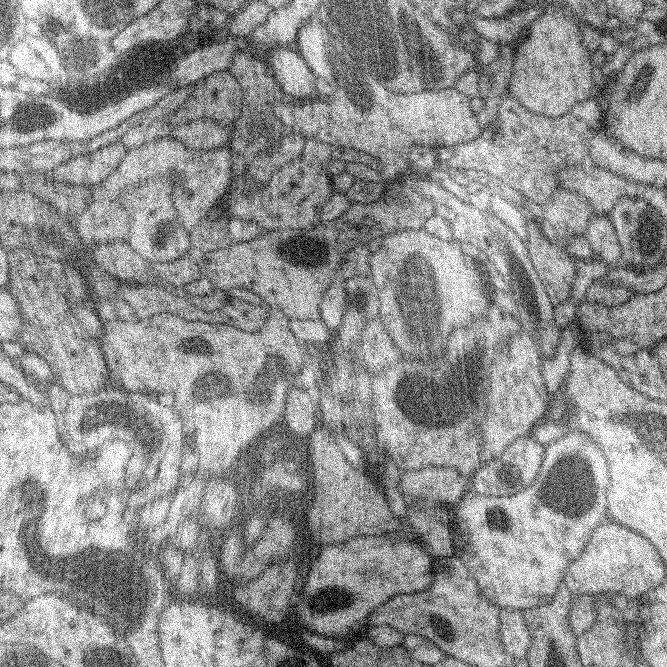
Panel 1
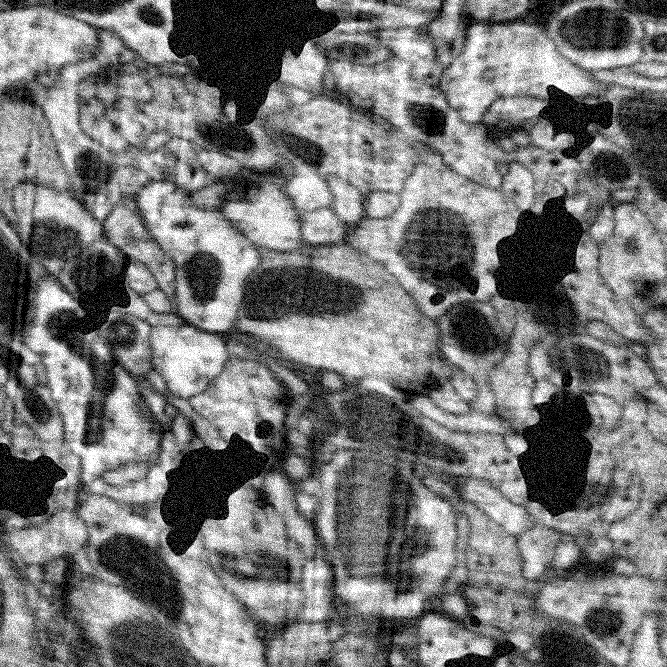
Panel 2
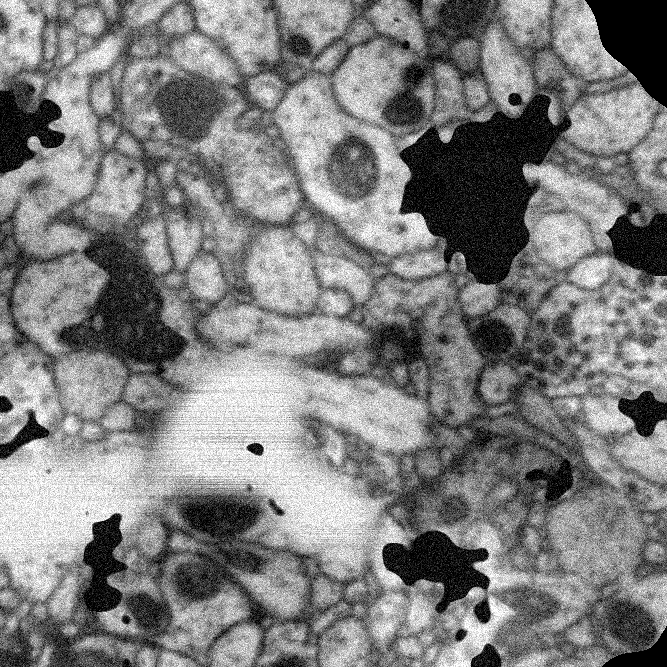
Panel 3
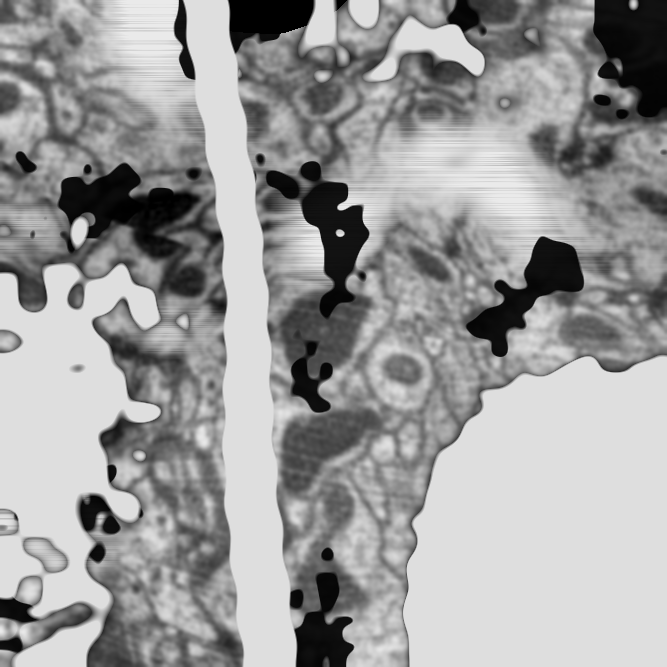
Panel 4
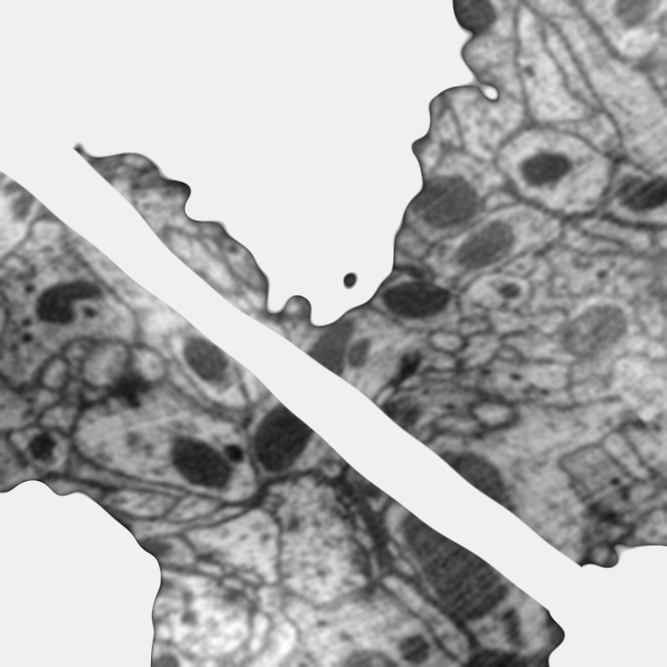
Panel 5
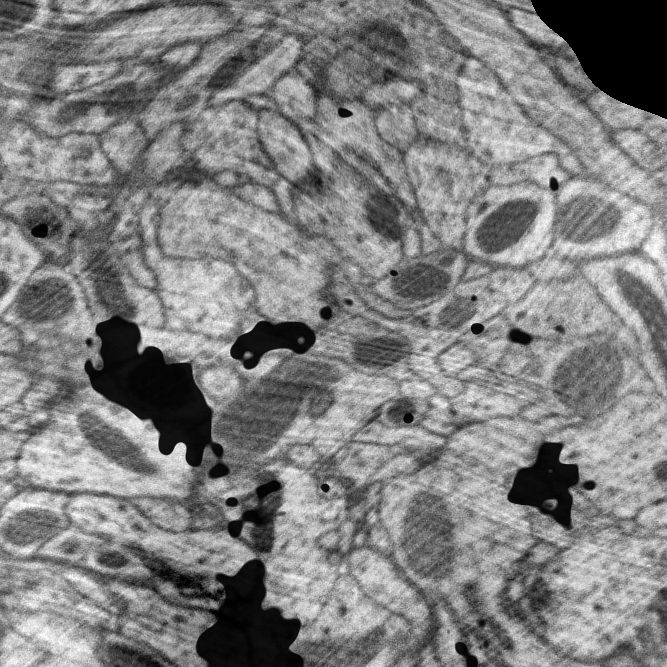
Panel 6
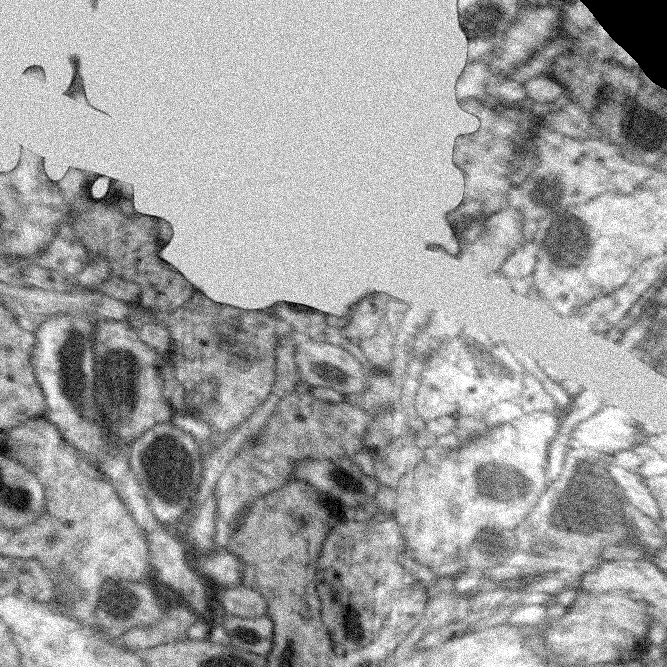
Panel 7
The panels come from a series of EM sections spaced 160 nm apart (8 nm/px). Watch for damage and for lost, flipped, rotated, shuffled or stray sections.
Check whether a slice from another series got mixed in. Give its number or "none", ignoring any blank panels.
3

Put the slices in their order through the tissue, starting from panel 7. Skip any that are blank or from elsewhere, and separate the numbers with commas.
7, 4, 1, 2, 5, 6

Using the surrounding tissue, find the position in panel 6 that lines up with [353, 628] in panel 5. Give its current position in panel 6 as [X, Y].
[322, 625]

